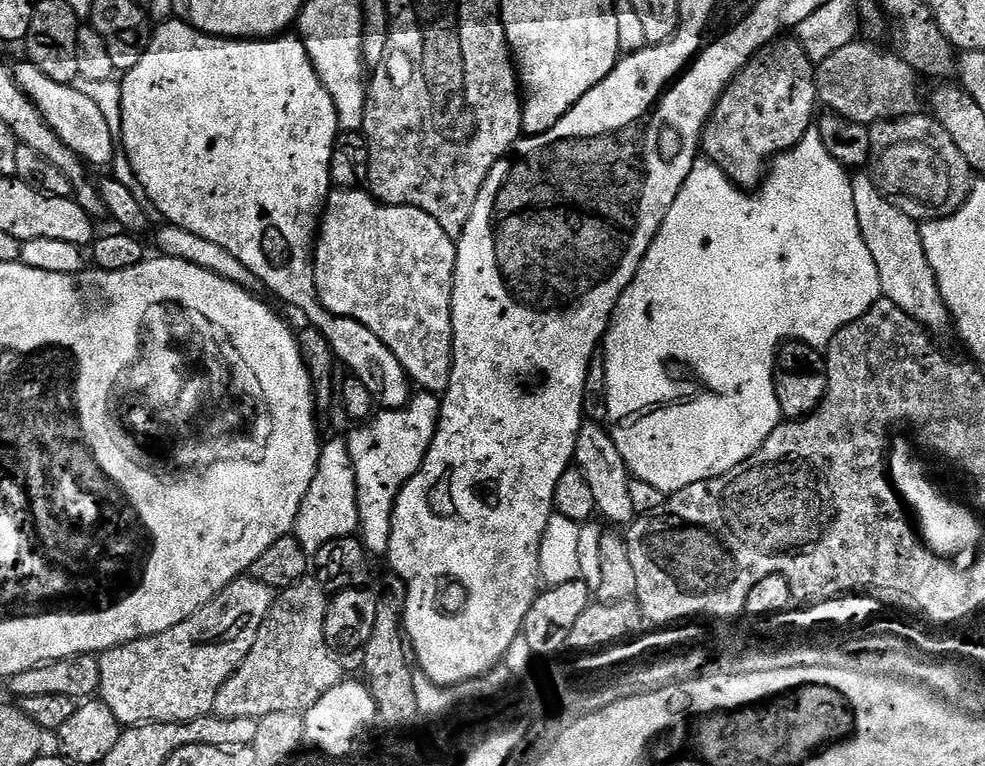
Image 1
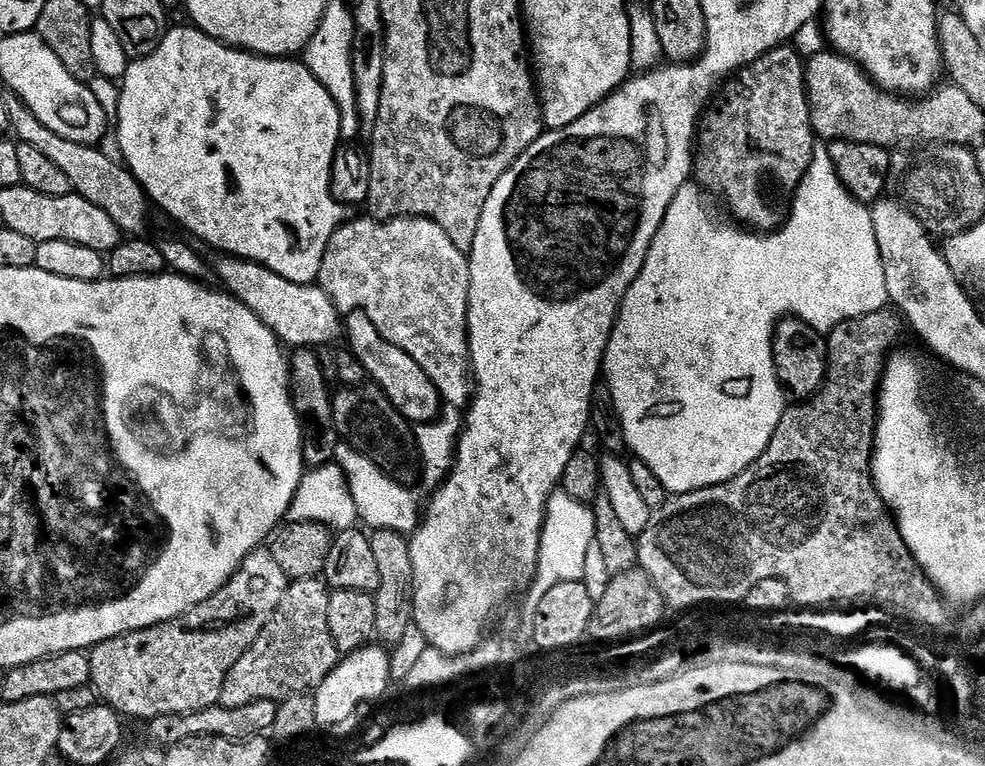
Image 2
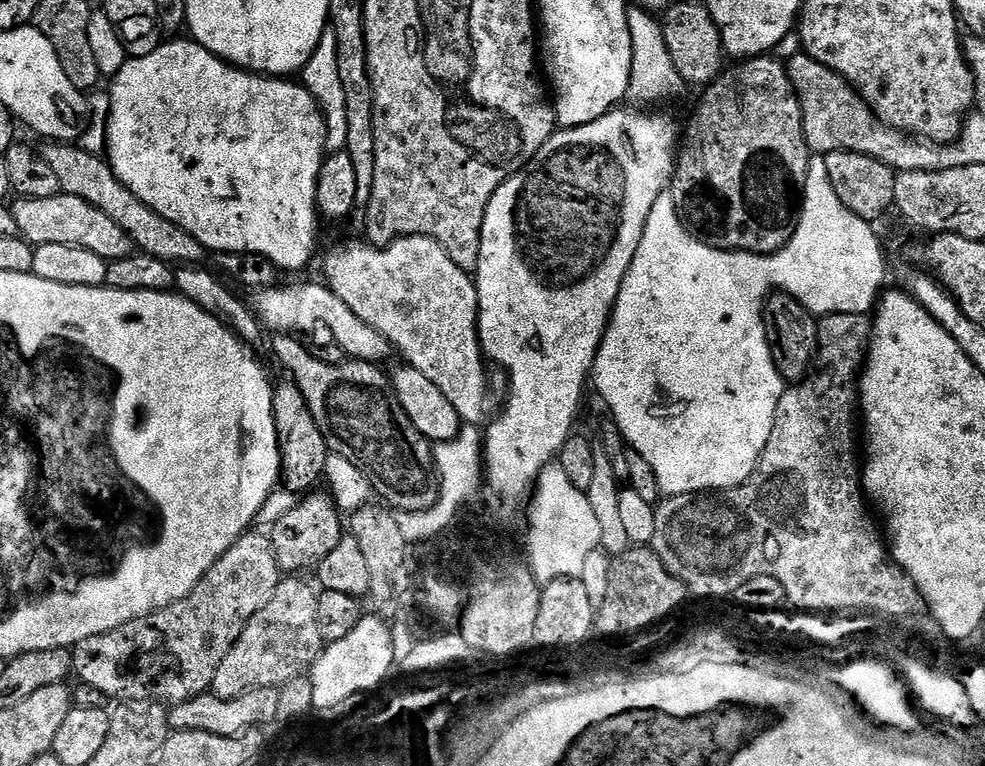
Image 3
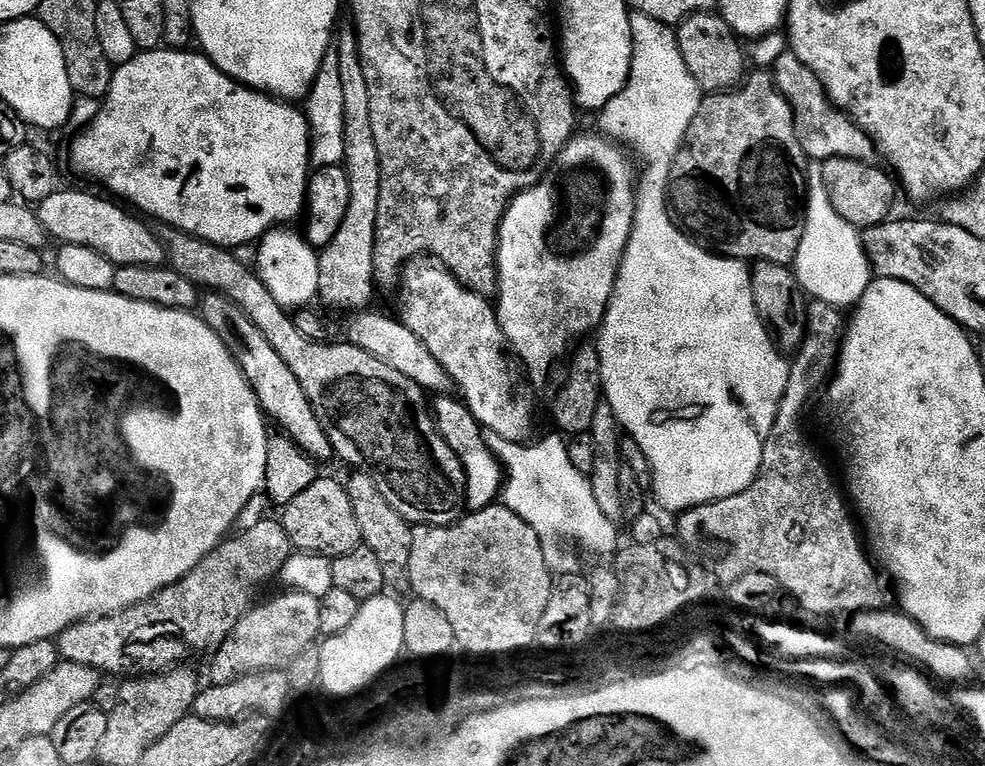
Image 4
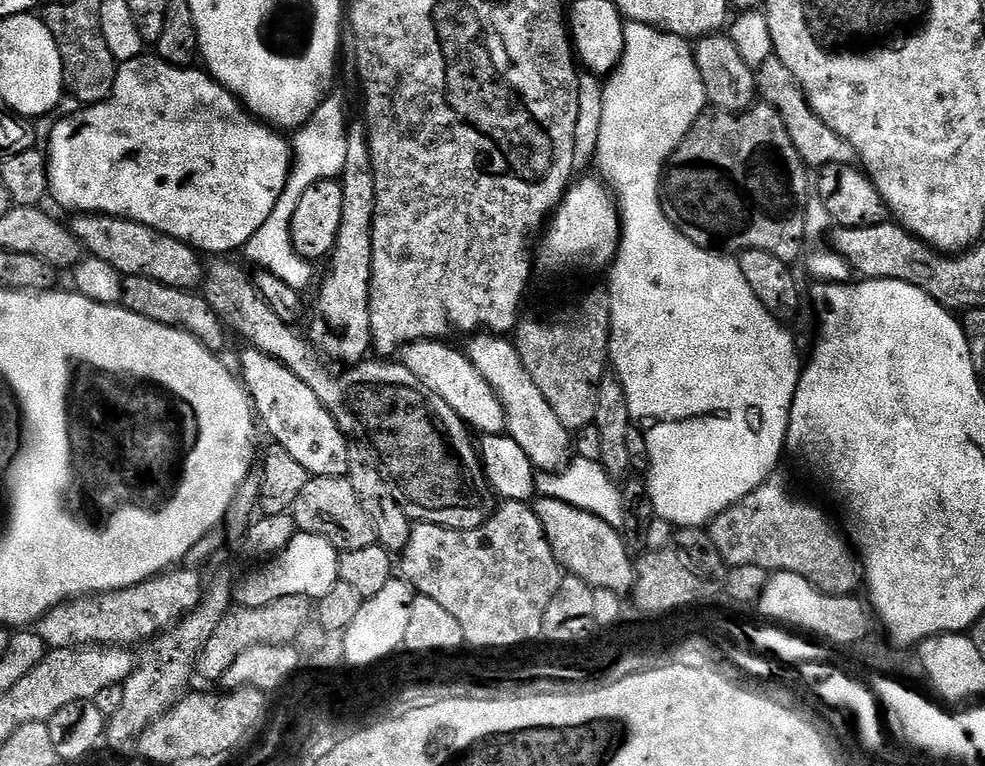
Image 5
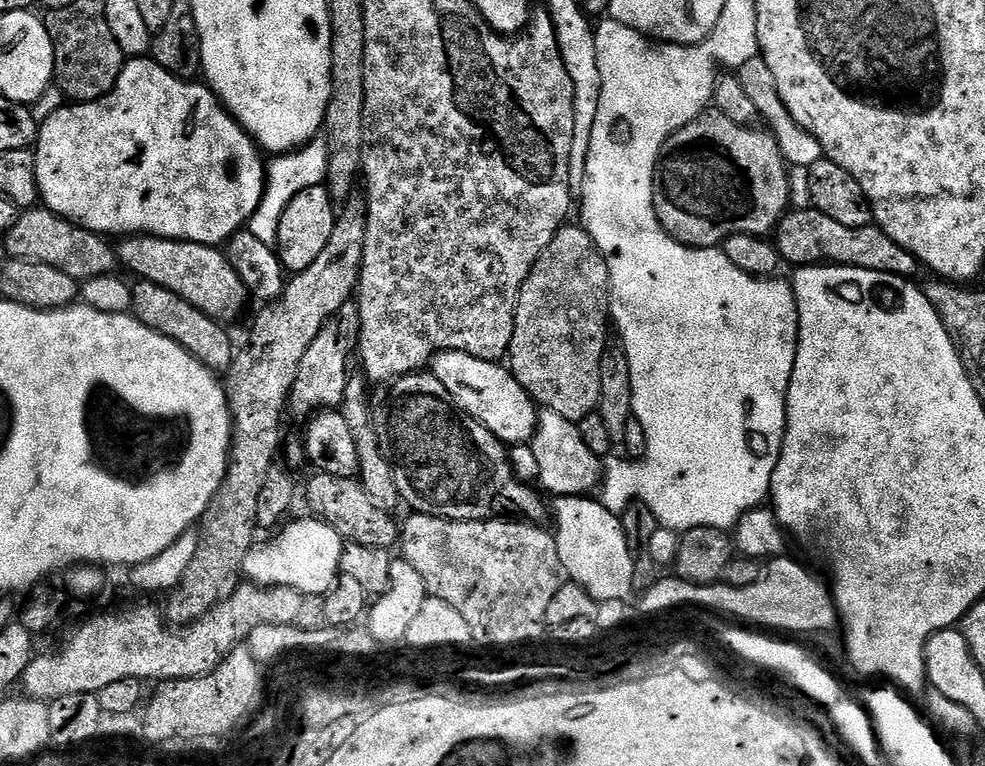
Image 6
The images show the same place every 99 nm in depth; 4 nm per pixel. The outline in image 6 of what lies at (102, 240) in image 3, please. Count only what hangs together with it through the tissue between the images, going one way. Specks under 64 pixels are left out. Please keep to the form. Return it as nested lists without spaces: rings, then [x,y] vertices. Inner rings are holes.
[[[130,236],[119,241],[118,260],[123,267],[125,264],[136,278],[149,280],[158,286],[166,286],[166,290],[174,290],[174,294],[186,298],[190,306],[198,306],[202,314],[221,322],[234,319],[248,302],[250,303],[247,286],[235,272],[234,266],[219,247],[210,244],[195,244],[189,240],[163,240],[157,236]]]

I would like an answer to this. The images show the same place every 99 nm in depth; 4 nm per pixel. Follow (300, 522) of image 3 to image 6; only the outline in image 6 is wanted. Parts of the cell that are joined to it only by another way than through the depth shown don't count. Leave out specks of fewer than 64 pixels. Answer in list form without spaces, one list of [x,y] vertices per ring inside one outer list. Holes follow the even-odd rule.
[[[316,472],[308,484],[308,508],[313,517],[322,519],[346,542],[392,550],[400,539],[401,525],[391,511],[380,508],[366,494],[366,490],[356,478],[338,478],[334,474]]]

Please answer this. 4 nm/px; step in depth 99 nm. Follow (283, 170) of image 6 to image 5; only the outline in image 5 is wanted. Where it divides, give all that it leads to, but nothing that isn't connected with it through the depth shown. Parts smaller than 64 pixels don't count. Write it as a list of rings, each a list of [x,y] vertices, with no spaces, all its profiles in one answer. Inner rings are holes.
[[[336,95],[325,96],[311,118],[300,128],[295,129],[293,136],[296,137],[291,137],[290,140],[292,167],[288,170],[282,194],[278,202],[274,202],[274,210],[270,210],[270,218],[262,222],[258,234],[254,234],[254,238],[250,238],[250,242],[242,249],[242,255],[250,263],[257,264],[257,269],[269,272],[300,293],[312,284],[313,265],[294,250],[294,244],[290,238],[290,222],[294,222],[294,209],[298,207],[302,194],[306,194],[306,190],[310,190],[314,182],[339,180],[342,166],[346,166],[346,138],[350,117],[344,109],[343,98]]]

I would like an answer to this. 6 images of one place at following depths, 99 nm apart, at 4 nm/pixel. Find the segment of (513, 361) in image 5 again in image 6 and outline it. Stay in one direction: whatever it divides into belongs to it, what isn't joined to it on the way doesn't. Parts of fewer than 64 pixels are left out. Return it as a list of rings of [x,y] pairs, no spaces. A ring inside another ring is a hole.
[[[549,408],[543,409],[536,421],[536,432],[532,436],[530,447],[534,450],[534,458],[538,458],[539,487],[549,497],[587,497],[601,487],[601,457],[595,456],[590,446],[582,442],[582,434],[577,421],[562,418],[562,414],[554,414],[554,410]]]

